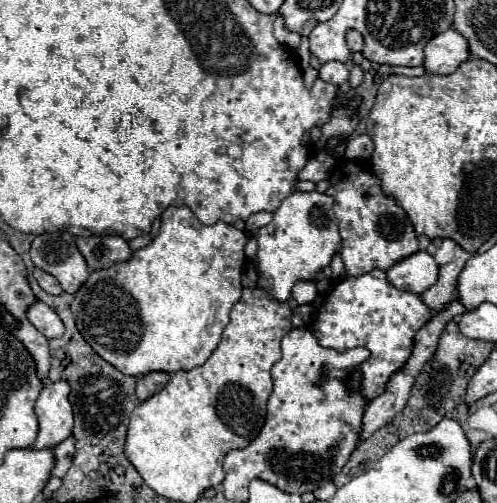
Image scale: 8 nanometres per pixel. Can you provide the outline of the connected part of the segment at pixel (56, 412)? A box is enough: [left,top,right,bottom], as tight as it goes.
[33,379,73,449]

